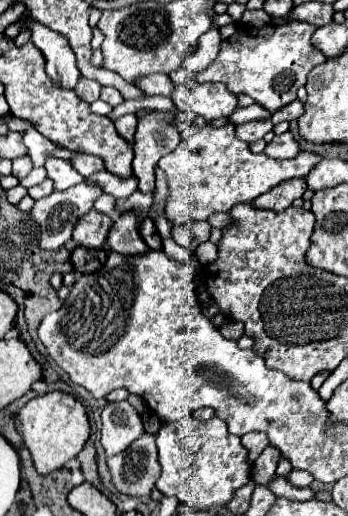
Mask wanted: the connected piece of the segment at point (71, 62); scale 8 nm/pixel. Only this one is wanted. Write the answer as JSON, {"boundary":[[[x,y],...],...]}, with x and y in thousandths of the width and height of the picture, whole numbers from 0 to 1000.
{"boundary":[[[80,37],[69,52],[86,52],[92,83],[126,103],[132,145],[155,153],[155,165],[178,172],[213,172],[230,138],[218,130],[213,99],[201,99],[201,87],[190,83],[190,72],[155,64],[149,56],[98,37]]]}

